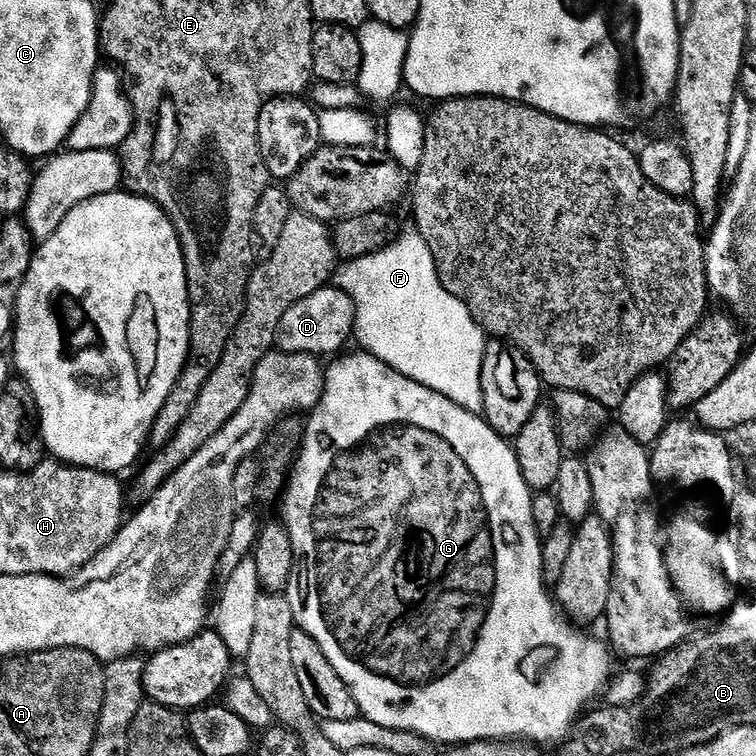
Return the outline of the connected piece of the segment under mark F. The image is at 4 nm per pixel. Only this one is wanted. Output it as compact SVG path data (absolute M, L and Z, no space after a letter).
M408 226L397 240L395 237L374 254L347 261L339 269L338 287L352 299L356 307L354 340L360 343L357 345L363 351L392 368L398 375L437 392L460 408L471 409L475 400L477 403L486 333L468 308L457 306L455 298L440 285L428 243L416 227Z

